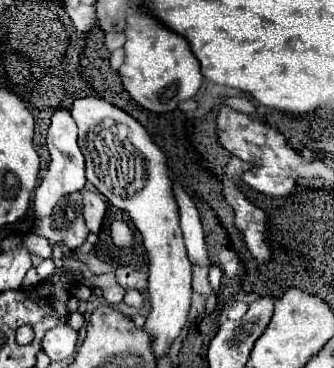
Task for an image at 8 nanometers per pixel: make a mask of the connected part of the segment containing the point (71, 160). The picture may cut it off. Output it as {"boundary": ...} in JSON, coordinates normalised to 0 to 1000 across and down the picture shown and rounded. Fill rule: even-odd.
{"boundary":[[[177,296],[159,313],[147,356],[141,356],[141,405],[153,416],[153,443],[147,443],[147,459],[141,459],[123,503],[105,514],[105,535],[99,535],[99,573],[105,573],[111,595],[141,590],[183,535],[195,535],[219,519],[243,519],[260,492],[254,486],[254,427],[231,394],[231,340],[207,302]]]}

